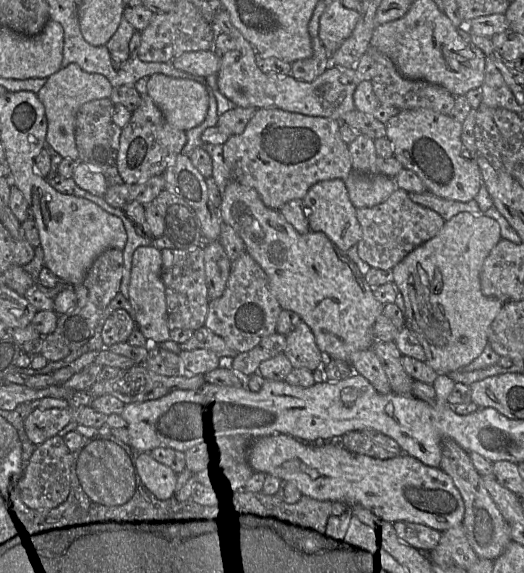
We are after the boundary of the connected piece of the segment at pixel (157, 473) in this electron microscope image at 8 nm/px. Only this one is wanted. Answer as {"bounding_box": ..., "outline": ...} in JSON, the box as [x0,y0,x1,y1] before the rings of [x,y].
{"bounding_box":[135,452,177,500],"outline":[[[135,452],[136,473],[142,484],[159,500],[175,494],[177,474],[164,464],[159,464],[149,452]]]}

